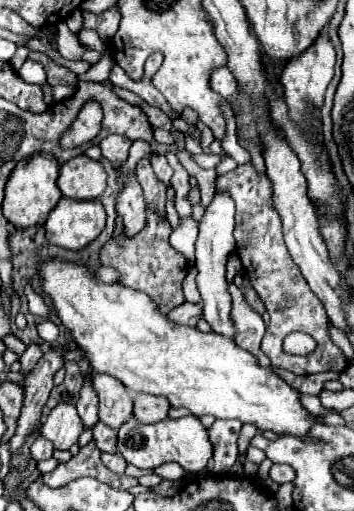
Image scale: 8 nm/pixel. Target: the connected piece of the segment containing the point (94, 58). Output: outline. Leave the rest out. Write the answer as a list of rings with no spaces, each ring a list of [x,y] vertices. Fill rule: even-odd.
[[[64,20],[57,23],[56,28],[58,33],[57,47],[62,57],[73,61],[87,61],[92,65],[101,59],[102,55],[98,51],[81,46],[77,35],[69,30]]]

